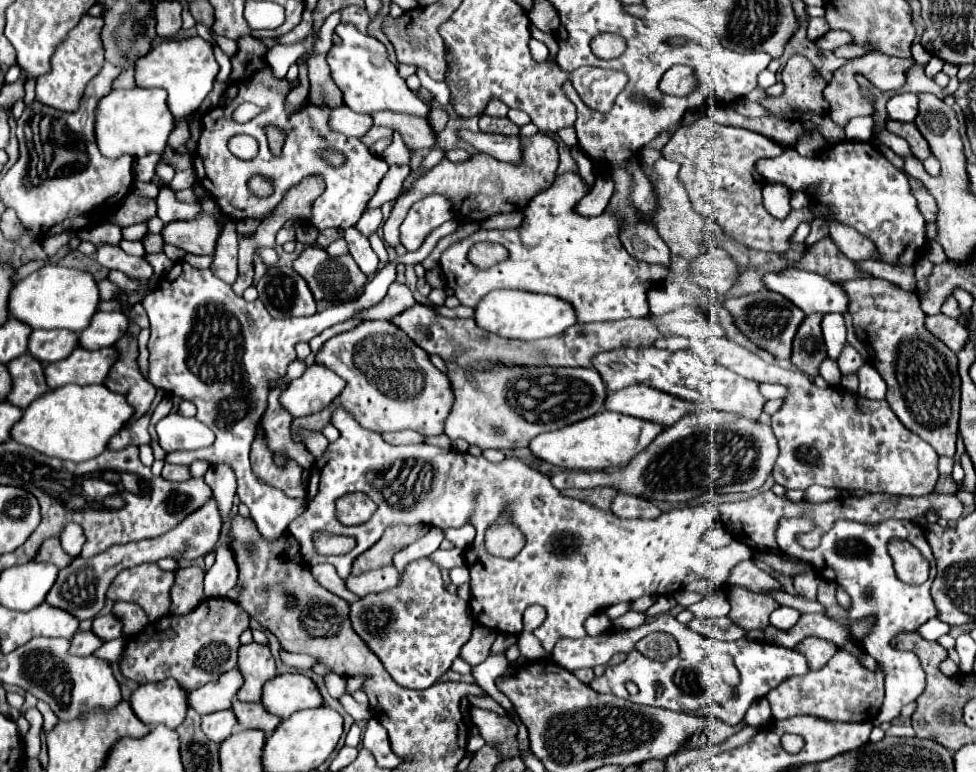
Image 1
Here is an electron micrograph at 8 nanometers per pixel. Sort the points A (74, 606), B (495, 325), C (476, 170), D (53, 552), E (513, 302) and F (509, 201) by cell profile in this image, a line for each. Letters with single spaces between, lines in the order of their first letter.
A
B E
C F
D

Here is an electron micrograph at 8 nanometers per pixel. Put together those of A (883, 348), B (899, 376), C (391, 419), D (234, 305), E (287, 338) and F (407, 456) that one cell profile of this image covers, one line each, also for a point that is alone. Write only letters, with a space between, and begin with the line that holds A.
A B
C
D E
F

